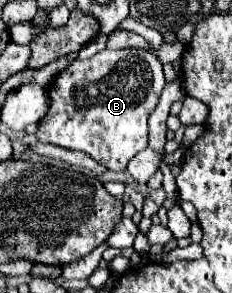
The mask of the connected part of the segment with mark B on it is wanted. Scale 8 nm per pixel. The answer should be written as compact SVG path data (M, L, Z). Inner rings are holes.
M103 49L93 59L75 59L49 87L51 105L39 123L37 139L83 151L111 171L125 171L129 159L147 147L147 119L163 85L163 63L149 49Z

